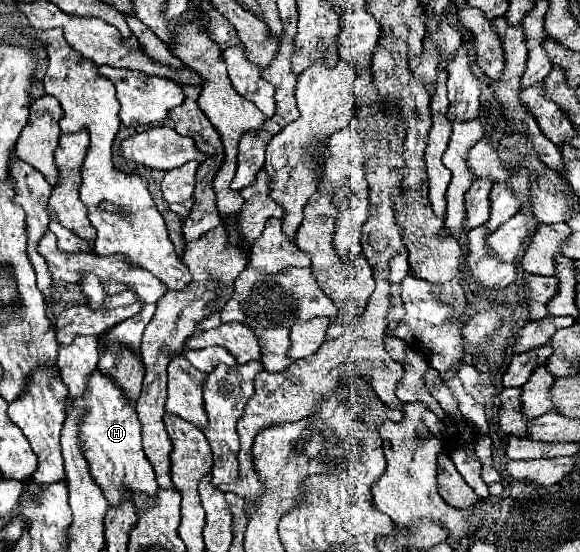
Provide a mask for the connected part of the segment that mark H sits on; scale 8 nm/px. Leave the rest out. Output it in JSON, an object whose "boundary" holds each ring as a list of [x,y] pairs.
{"boundary":[[[98,372],[90,378],[90,392],[82,398],[74,400],[78,406],[86,406],[90,412],[82,422],[82,448],[90,462],[90,474],[96,484],[102,488],[104,498],[110,506],[120,506],[124,494],[130,494],[138,512],[154,506],[154,498],[158,494],[158,482],[154,478],[154,470],[142,450],[142,426],[138,416],[134,414],[134,404],[128,402],[114,382]]]}

